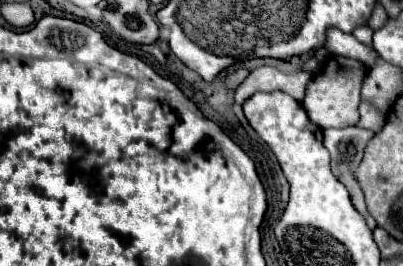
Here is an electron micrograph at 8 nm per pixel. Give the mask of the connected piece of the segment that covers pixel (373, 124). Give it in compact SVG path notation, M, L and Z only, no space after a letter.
M368 102L360 104L360 122L358 122L358 126L378 132L378 130L382 130L384 120L386 120L386 110L378 110Z

